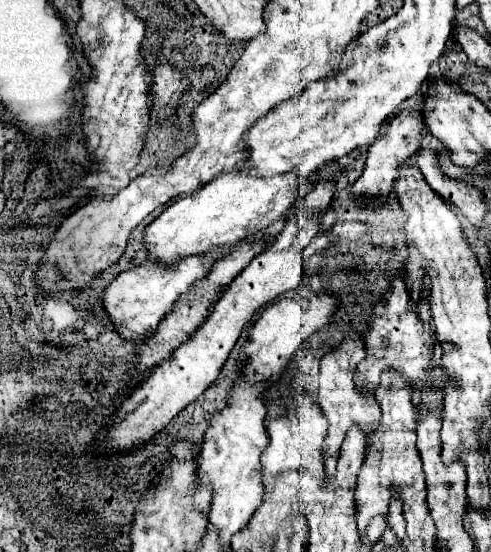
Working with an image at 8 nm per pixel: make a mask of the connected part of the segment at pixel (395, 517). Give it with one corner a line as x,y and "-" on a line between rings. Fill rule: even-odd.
397,498
391,500
391,508
389,508
389,524
395,530
395,534
405,536
405,520
401,516
401,504

